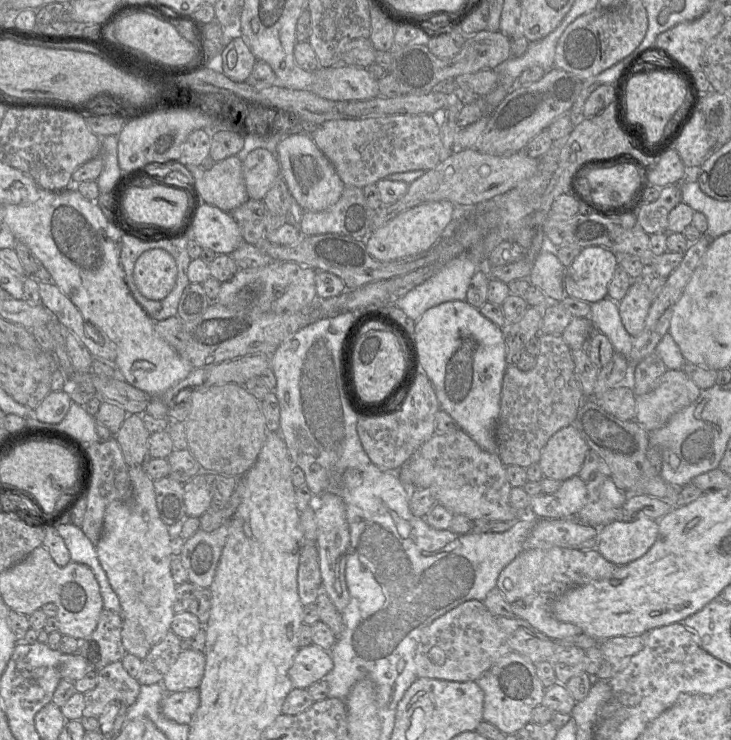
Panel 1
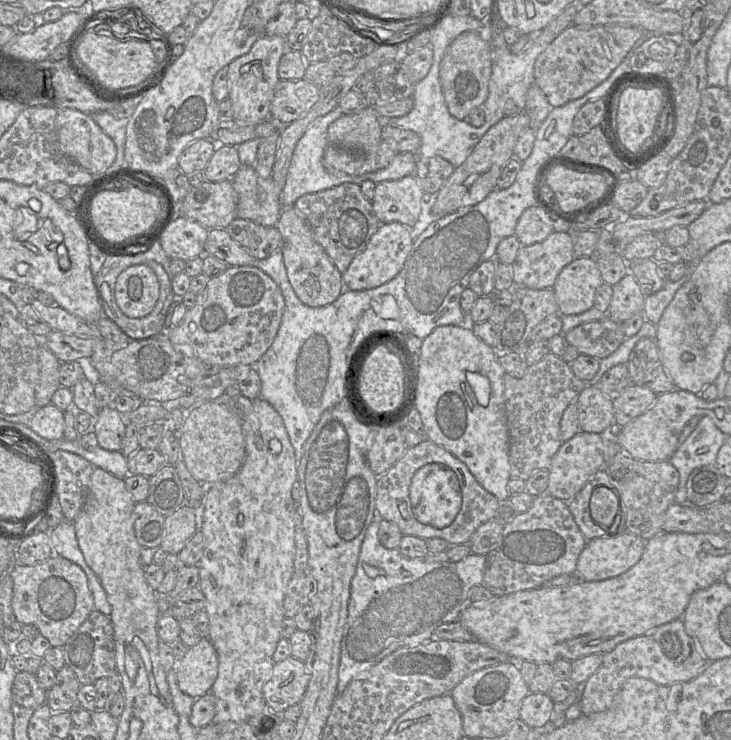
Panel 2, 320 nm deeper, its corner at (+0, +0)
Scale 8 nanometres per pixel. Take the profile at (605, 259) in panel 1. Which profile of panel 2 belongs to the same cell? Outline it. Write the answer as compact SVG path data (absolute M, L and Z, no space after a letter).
M595 256L576 257L561 270L552 288L559 313L573 315L591 309L602 282Z

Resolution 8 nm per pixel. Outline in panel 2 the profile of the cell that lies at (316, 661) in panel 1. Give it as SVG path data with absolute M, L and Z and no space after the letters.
M289 656L274 664L270 679L263 686L263 696L267 707L277 714L299 704L306 692L310 675L305 663Z

